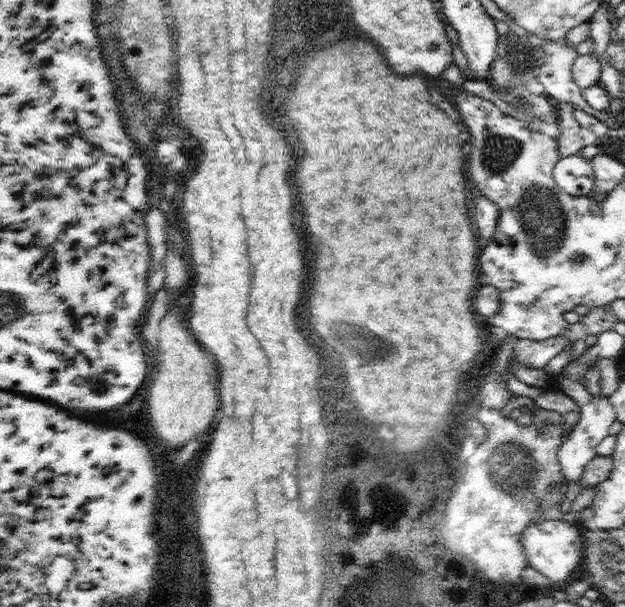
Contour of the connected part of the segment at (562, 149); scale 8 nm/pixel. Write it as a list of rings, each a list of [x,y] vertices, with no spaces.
[[[563,102],[563,104],[557,104],[557,116],[559,116],[559,146],[557,146],[557,152],[559,152],[559,160],[565,158],[565,156],[573,156],[573,154],[579,154],[581,148],[583,148],[583,138],[581,138],[581,124],[577,122],[575,118],[575,104],[573,102]]]

